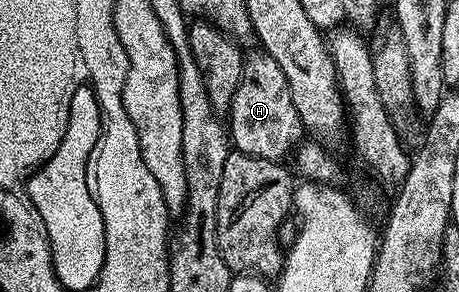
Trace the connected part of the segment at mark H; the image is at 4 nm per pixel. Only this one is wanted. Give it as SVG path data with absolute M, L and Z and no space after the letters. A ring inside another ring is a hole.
M257 51L245 62L239 87L227 110L227 132L236 152L268 161L284 162L302 140L303 126L293 106L291 87L287 87L279 63L264 51Z

